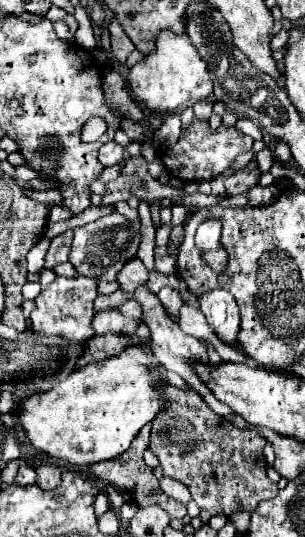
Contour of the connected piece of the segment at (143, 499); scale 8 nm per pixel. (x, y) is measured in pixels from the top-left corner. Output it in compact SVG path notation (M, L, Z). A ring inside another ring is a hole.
M138 435L138 439L134 439L134 443L132 443L132 447L128 449L128 451L124 451L120 457L116 457L116 459L112 459L112 461L102 461L102 463L94 463L92 467L90 467L90 471L98 477L98 479L102 479L102 481L106 481L106 483L110 483L110 485L118 485L118 487L124 487L124 491L128 491L130 495L132 495L132 499L136 501L136 505L142 509L142 507L150 507L150 505L158 505L158 507L162 507L168 515L170 515L170 519L182 519L184 515L186 515L186 505L182 505L182 503L178 503L178 501L174 501L174 499L170 499L170 497L166 497L164 493L162 493L162 489L160 489L160 485L158 485L158 479L154 477L154 471L142 461L142 453L148 449L148 437L144 437L144 435Z

